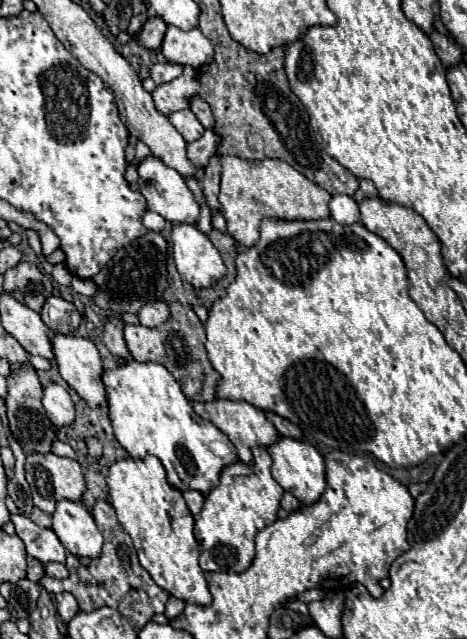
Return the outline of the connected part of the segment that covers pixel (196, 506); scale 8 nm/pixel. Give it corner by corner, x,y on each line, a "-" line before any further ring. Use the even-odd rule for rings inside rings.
186,490
186,492
182,492
182,494
184,494
184,500
186,500
186,504
188,504
190,512
196,516
196,514
202,510
204,496
202,496
200,492
194,492
194,490

